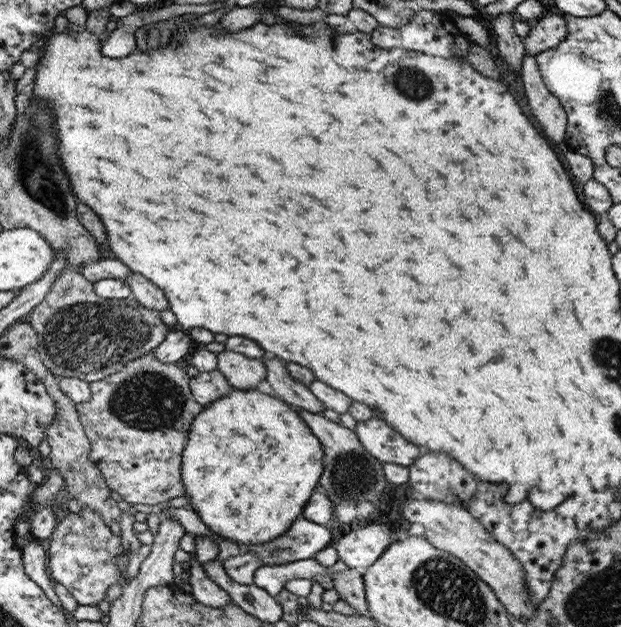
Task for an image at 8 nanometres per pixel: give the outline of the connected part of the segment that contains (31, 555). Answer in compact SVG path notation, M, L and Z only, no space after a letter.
M35 539L21 546L20 550L25 574L45 591L45 595L53 601L55 607L59 607L63 611L64 607L61 600L59 600L55 588L53 588L53 580L49 578L49 573L47 573L47 565L45 565L47 559L45 559L43 546L39 544L38 539Z

